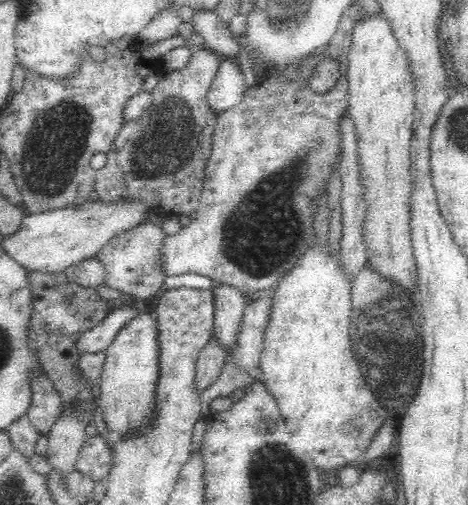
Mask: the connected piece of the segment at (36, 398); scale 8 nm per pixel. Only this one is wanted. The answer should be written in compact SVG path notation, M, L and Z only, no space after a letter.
M44 375L35 382L34 394L26 416L34 425L36 434L48 434L64 412L63 404L52 381Z

